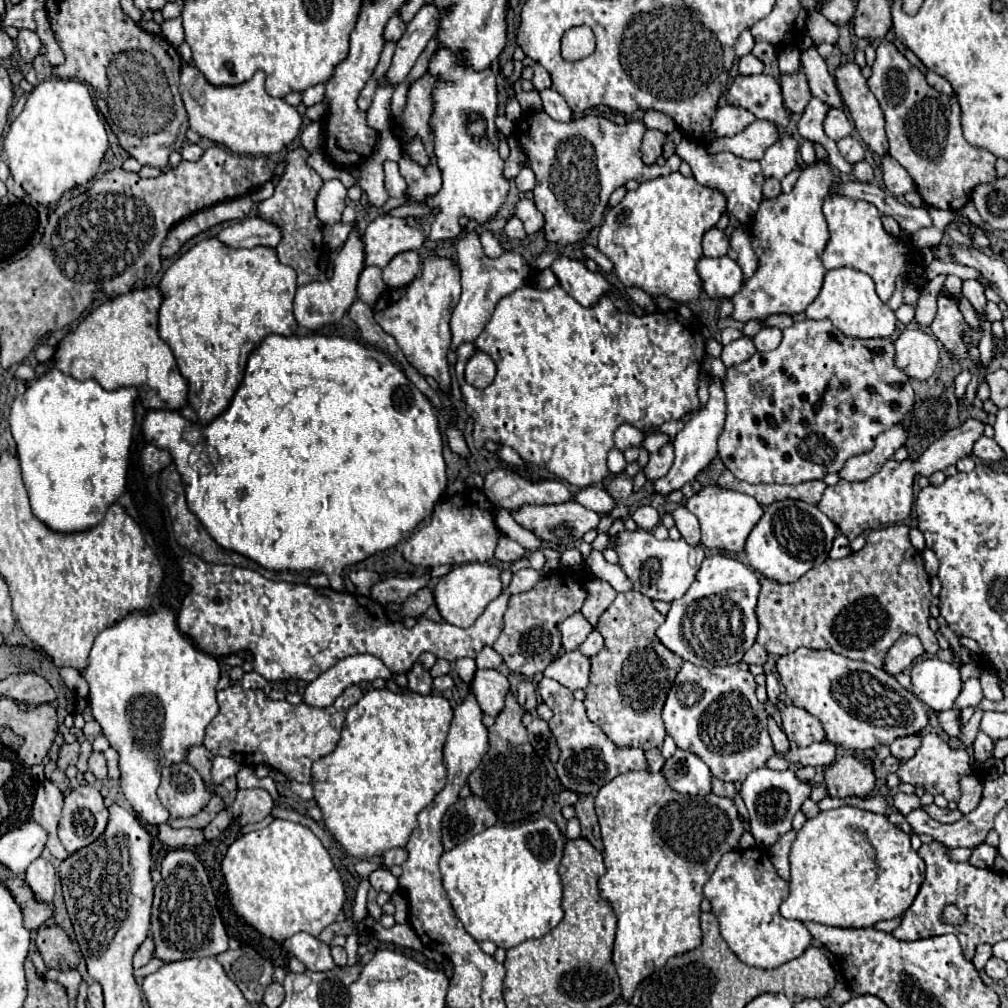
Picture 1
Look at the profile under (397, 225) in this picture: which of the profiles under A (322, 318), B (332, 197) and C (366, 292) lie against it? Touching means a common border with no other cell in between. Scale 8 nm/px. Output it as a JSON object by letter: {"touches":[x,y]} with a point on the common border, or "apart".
{"A":{"touches":[364,248]},"B":"apart","C":{"touches":[374,266]}}

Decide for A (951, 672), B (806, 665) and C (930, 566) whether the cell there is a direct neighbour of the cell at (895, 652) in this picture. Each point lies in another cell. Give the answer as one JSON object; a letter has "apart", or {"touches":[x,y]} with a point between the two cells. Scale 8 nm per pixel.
{"A":{"touches":[914,661]},"B":{"touches":[887,672]},"C":"apart"}

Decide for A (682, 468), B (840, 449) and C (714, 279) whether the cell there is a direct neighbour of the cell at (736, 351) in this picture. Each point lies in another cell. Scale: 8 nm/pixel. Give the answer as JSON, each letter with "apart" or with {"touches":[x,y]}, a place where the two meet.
{"A":{"touches":[723,362]},"B":{"touches":[743,361]},"C":"apart"}

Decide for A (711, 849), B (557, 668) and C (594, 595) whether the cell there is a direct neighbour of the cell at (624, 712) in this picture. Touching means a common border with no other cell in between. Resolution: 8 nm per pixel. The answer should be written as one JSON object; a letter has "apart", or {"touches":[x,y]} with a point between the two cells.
{"A":{"touches":[654,772]},"B":{"touches":[589,674]},"C":{"touches":[605,609]}}

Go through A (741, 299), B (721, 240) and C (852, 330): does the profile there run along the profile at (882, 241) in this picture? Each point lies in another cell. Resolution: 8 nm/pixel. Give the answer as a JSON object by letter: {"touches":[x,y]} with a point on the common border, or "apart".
{"A":{"touches":[828,231]},"B":"apart","C":{"touches":[865,274]}}

